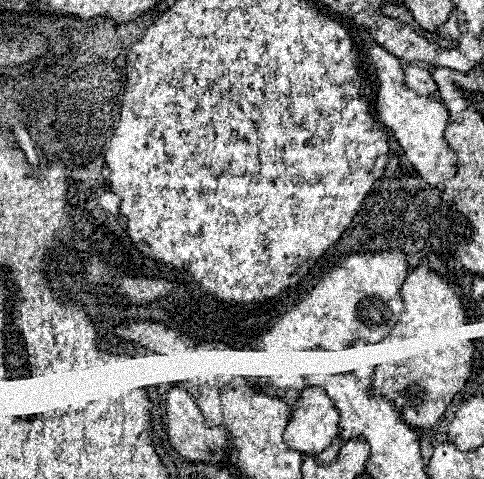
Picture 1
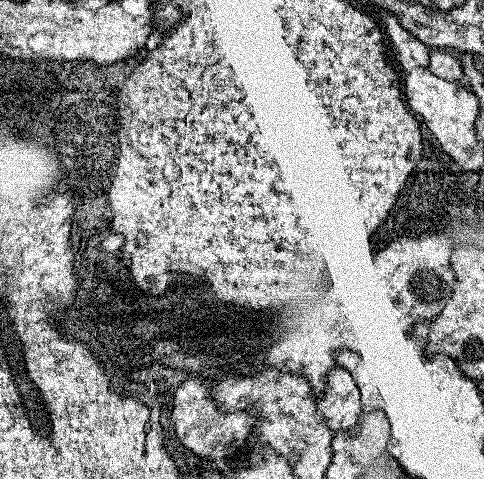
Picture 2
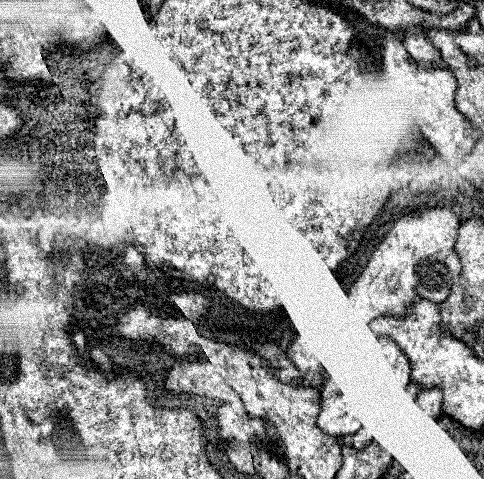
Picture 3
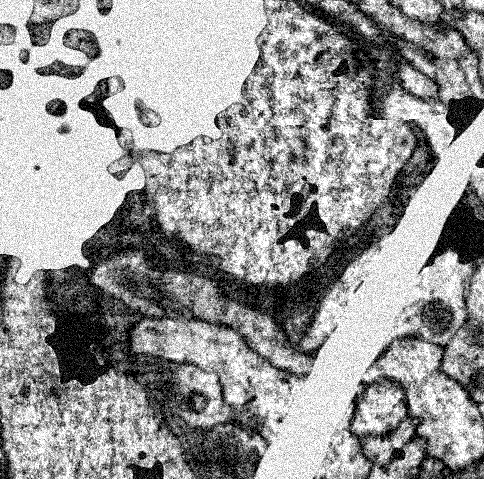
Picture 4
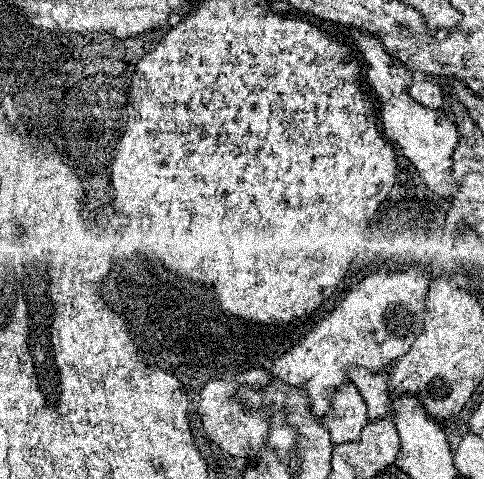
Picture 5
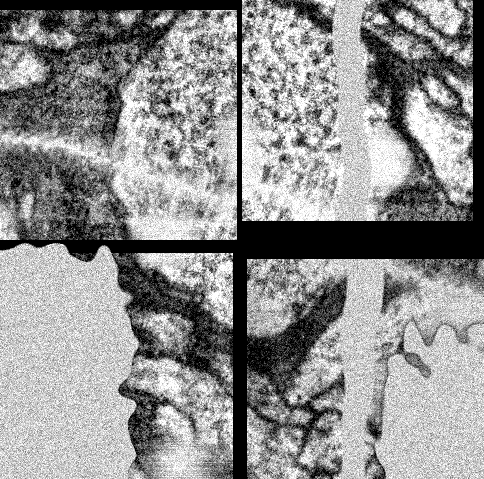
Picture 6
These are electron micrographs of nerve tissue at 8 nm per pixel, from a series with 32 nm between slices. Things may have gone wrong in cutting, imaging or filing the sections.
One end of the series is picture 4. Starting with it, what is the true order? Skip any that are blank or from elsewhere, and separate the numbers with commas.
4, 6, 3, 1, 2, 5

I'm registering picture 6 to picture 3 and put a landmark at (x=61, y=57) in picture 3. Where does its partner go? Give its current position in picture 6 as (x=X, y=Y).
(x=100, y=43)

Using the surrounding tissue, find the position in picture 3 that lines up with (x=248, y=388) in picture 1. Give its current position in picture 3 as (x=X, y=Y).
(x=279, y=378)

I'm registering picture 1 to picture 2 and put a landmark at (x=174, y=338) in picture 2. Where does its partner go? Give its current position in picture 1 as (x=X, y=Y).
(x=160, y=324)

